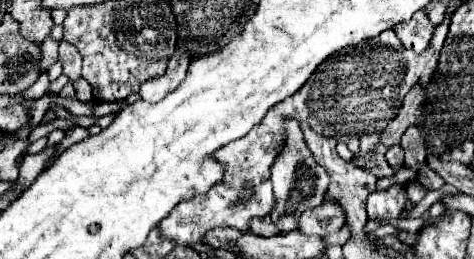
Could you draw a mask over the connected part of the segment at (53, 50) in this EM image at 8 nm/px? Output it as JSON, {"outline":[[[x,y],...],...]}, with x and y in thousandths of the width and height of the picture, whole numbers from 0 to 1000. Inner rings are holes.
{"outline":[[[105,139],[97,143],[86,178],[86,278],[99,278],[99,266],[122,228],[124,166]]]}

